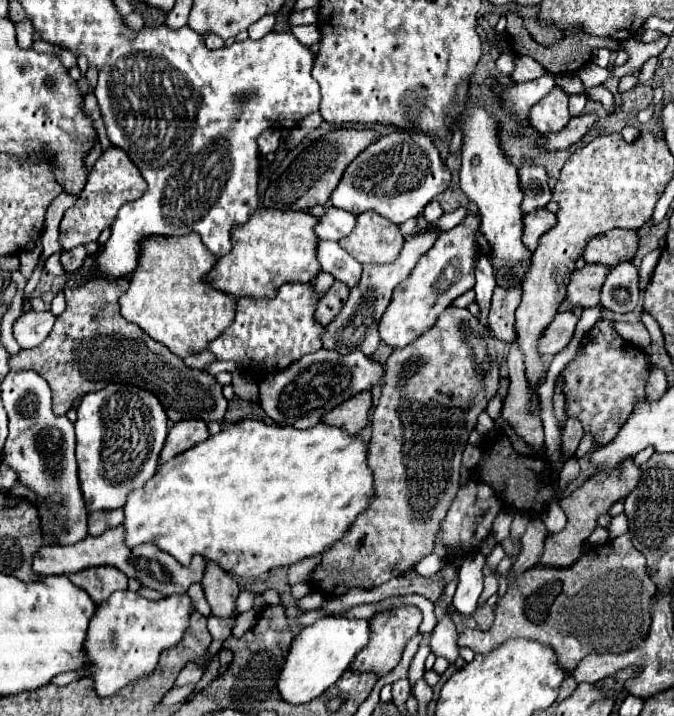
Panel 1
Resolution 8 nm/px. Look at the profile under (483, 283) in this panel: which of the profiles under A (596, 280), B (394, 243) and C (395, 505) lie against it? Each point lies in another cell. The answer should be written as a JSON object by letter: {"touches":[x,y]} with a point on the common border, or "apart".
{"A":"apart","B":"apart","C":{"touches":[481,322]}}

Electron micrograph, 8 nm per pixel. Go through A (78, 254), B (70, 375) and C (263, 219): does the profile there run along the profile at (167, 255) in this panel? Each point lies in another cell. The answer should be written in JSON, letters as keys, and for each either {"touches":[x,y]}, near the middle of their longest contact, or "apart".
{"A":"apart","B":{"touches":[141,328]},"C":{"touches":[214,287]}}

